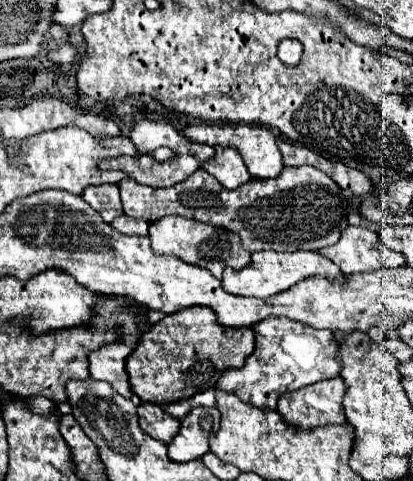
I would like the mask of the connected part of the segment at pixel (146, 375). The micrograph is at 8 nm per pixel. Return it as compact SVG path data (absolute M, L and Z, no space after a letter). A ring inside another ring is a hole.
M192 306L180 310L176 314L168 314L150 326L138 340L138 346L128 356L128 376L132 378L132 388L138 392L142 402L156 402L156 404L170 404L178 400L188 400L198 392L216 388L216 382L222 378L226 370L242 368L246 358L254 352L256 336L252 328L226 328L218 324L216 314L204 306Z

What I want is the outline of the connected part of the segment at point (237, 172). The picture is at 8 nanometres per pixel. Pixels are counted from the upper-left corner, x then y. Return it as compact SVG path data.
M216 148L214 160L202 164L202 168L210 172L224 188L230 188L230 190L250 180L248 170L244 168L244 162L240 160L240 156L236 156L236 152L232 152L232 148L230 150Z

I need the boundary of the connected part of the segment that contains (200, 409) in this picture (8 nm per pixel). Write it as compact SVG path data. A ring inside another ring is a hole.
M196 406L180 422L180 430L168 444L168 456L174 462L202 458L210 446L210 436L220 428L220 412L214 406Z

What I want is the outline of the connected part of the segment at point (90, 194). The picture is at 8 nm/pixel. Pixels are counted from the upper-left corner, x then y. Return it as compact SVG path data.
M102 184L86 188L80 194L100 216L104 222L112 222L114 218L122 216L122 202L120 202L120 190L116 184Z

